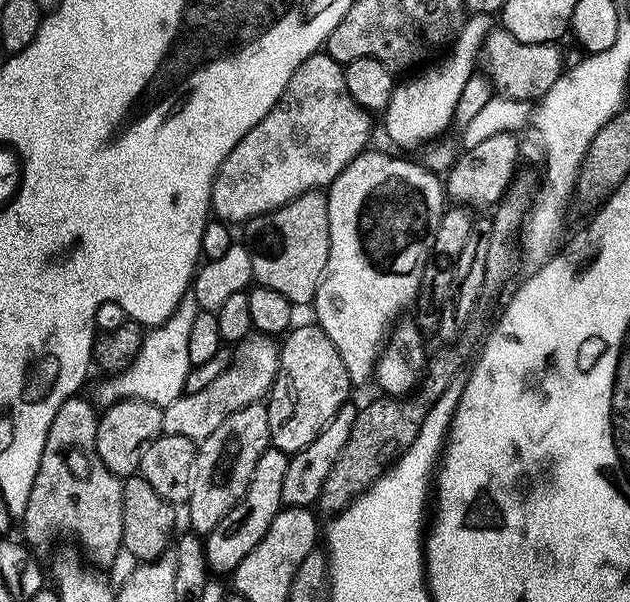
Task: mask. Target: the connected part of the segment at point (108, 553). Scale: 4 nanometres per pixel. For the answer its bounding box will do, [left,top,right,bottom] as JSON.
[19,398,123,569]

